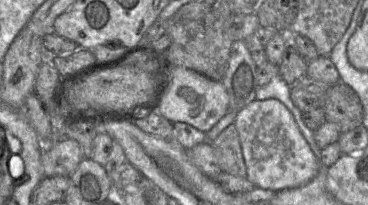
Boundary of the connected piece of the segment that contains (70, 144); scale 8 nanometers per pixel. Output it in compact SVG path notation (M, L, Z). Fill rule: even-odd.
M62 138L41 155L43 178L71 176L83 160L83 152L77 141Z

